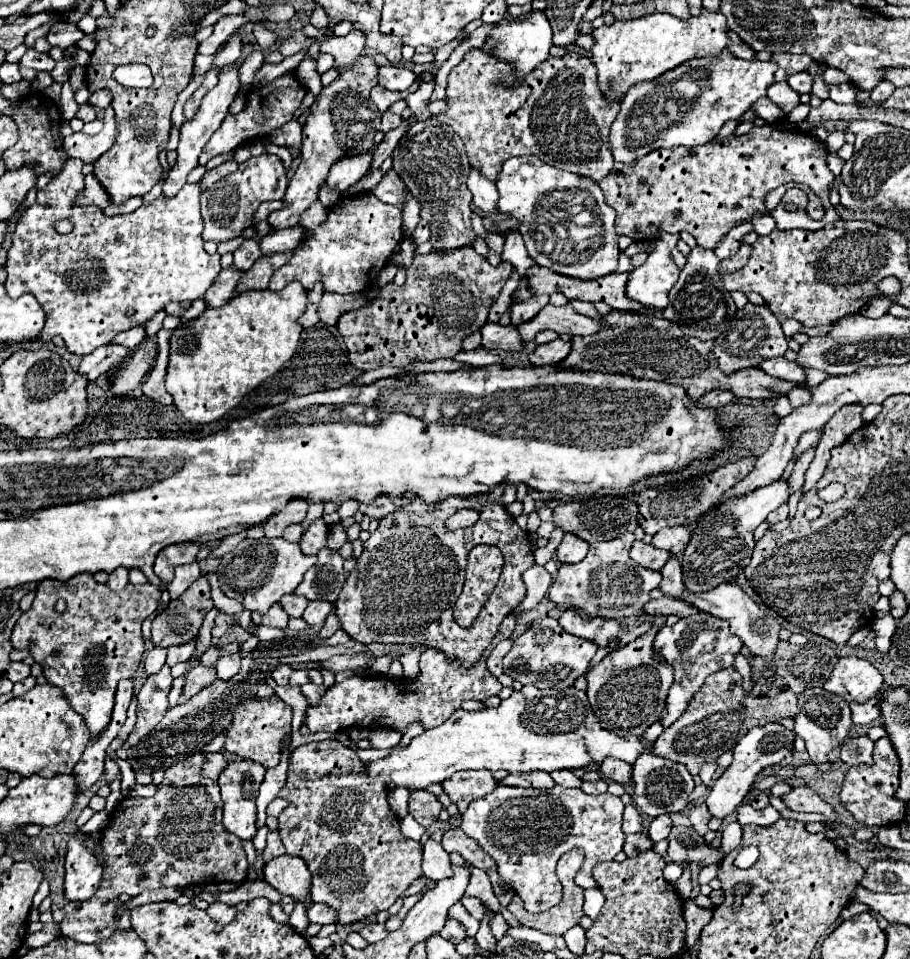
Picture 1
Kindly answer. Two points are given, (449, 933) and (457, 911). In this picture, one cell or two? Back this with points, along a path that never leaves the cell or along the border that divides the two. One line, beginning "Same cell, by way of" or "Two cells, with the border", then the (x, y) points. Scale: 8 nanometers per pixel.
Two cells, with the border (448, 918), (452, 918), (456, 921), (461, 922), (461, 924), (463, 924), (463, 926), (465, 926), (465, 928), (467, 929), (468, 936)

